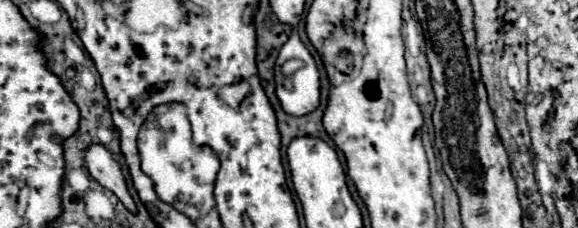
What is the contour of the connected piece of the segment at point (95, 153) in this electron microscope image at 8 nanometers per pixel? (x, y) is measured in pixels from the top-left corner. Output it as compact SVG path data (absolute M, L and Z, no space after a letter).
M90 144L84 150L84 160L86 160L86 168L88 168L90 176L104 188L112 190L124 202L124 206L128 210L136 212L136 206L126 190L126 182L124 182L120 164L114 160L112 152L102 144Z

